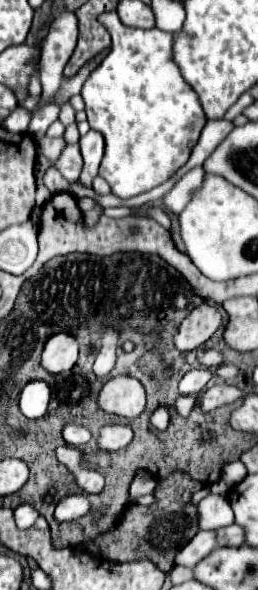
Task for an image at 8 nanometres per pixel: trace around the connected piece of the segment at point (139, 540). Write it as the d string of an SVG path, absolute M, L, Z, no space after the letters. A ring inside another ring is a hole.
M175 471L167 479L159 481L155 487L155 503L151 507L137 505L123 513L119 523L107 535L95 539L105 559L115 563L129 563L137 559L153 561L161 571L169 573L175 567L175 555L195 537L199 531L197 505L191 501L193 493L203 489L203 483L193 481L181 471Z

